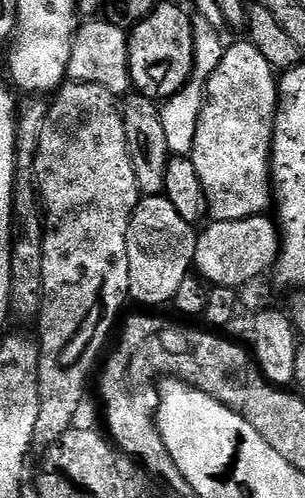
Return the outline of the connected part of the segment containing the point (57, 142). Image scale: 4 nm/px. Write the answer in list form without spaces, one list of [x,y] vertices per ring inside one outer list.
[[[67,81],[54,92],[41,129],[41,145],[37,145],[35,182],[45,212],[45,230],[41,261],[43,300],[37,316],[41,405],[33,443],[36,448],[46,449],[71,430],[76,422],[75,414],[83,403],[91,370],[95,362],[96,367],[100,362],[99,354],[115,327],[115,318],[131,294],[127,230],[141,196],[129,161],[129,149],[125,145],[123,113],[109,89],[101,89],[101,85],[92,83]]]

